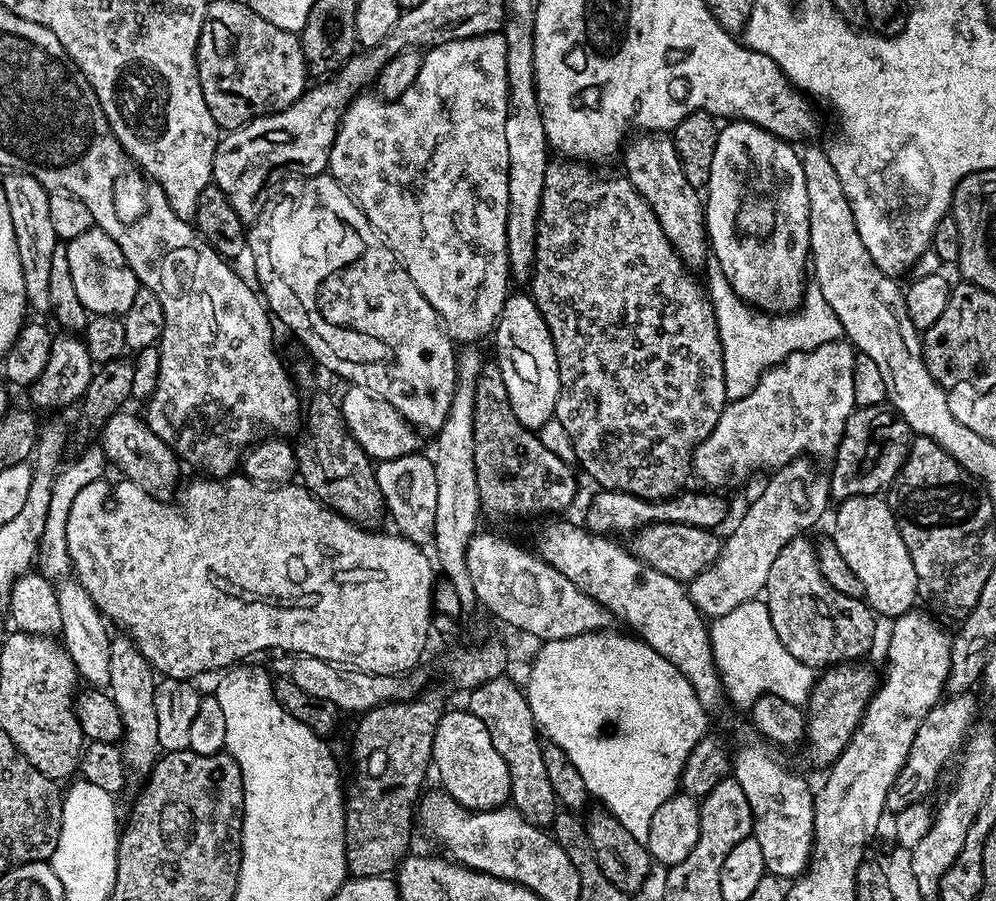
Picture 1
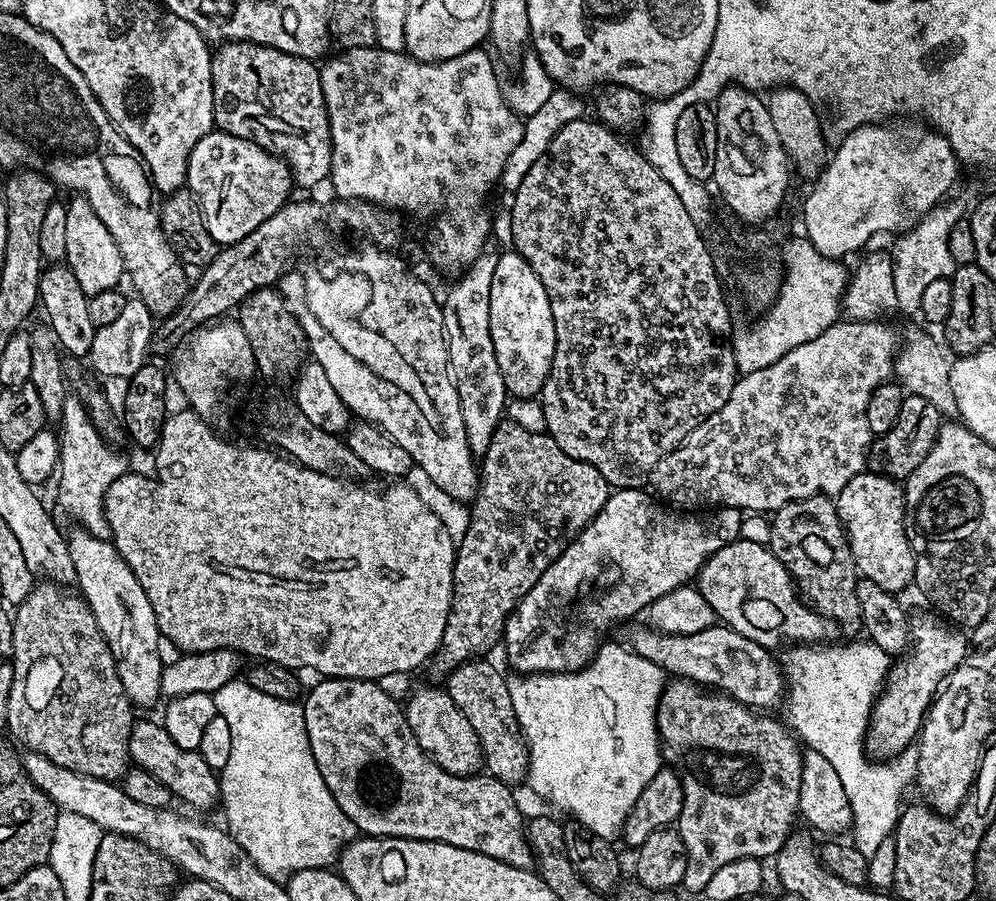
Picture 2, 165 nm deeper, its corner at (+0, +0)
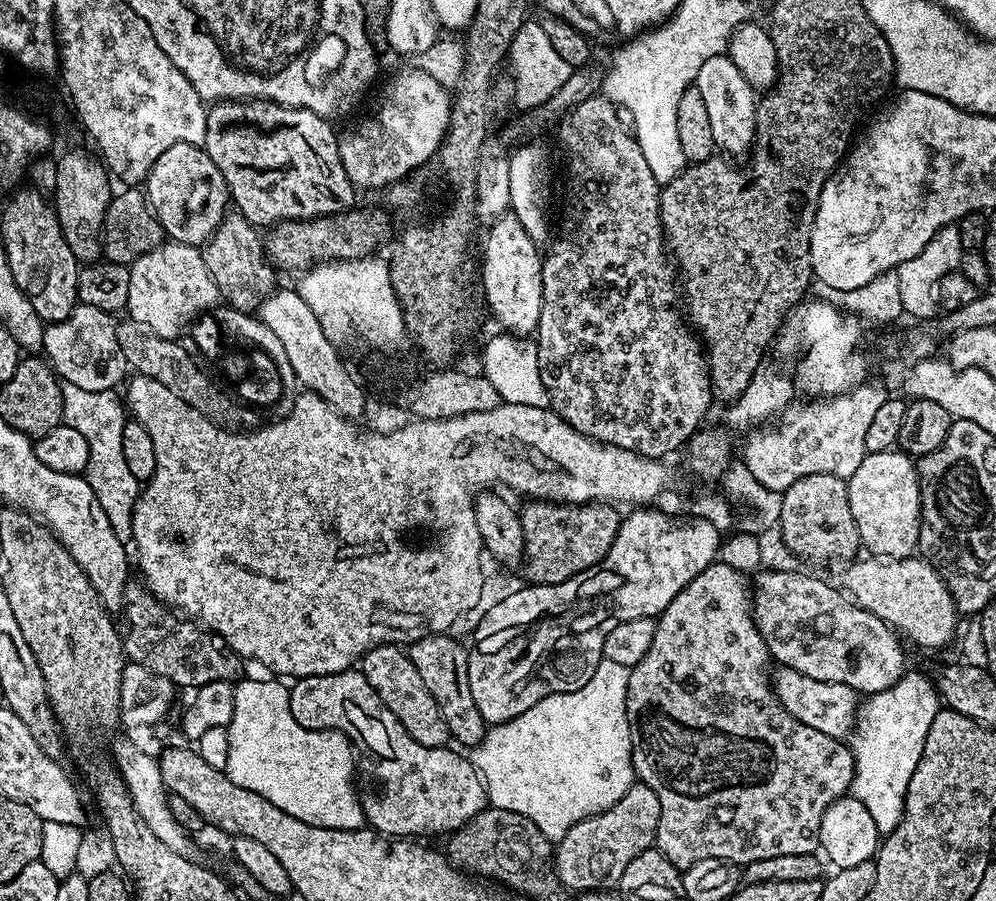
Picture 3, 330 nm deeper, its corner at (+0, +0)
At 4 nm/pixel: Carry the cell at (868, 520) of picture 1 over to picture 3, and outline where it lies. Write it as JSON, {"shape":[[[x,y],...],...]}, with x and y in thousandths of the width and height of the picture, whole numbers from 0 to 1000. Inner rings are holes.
{"shape":[[[903,499],[872,502],[865,508],[865,517],[857,522],[849,536],[853,570],[857,570],[864,605],[868,609],[872,608],[876,612],[872,614],[880,619],[913,620],[921,612],[924,602],[924,525],[917,507]]]}

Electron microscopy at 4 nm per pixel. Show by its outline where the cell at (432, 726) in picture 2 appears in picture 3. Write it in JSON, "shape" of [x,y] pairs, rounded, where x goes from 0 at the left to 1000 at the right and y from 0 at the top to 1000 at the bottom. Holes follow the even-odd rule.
{"shape":[[[380,715],[363,729],[363,745],[367,757],[376,761],[380,775],[384,775],[392,792],[396,792],[396,797],[404,801],[408,815],[412,815],[421,827],[444,830],[451,825],[453,817],[440,788],[440,779],[436,779],[436,770],[428,766],[409,723],[403,721],[397,715]]]}

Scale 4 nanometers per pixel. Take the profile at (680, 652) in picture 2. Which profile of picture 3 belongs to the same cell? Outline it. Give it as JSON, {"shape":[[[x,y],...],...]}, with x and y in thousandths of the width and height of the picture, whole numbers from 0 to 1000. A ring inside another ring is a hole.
{"shape":[[[783,739],[778,744],[780,746],[773,750],[775,769],[802,801],[842,821],[848,820],[856,811],[857,796],[861,790],[861,769],[856,764],[841,757],[813,752],[813,748],[805,748],[796,741]]]}

